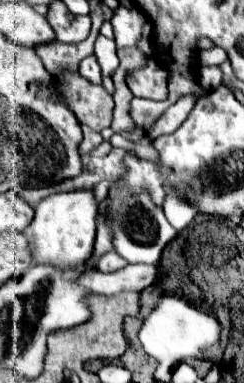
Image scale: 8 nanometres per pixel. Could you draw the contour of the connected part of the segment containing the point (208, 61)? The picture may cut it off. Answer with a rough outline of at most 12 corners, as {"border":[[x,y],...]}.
{"border":[[214,46],[199,52],[201,67],[220,65],[227,60],[225,50]]}

